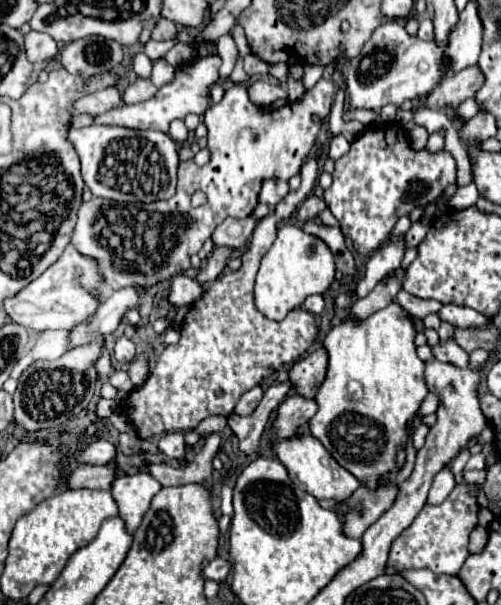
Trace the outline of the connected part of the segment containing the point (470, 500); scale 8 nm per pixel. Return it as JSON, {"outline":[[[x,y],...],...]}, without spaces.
{"outline":[[[461,482],[455,484],[451,494],[437,506],[425,504],[419,516],[413,520],[409,528],[405,528],[399,538],[391,544],[389,550],[389,560],[387,566],[395,570],[407,570],[407,568],[427,568],[437,574],[457,574],[463,562],[469,556],[467,542],[471,530],[477,526],[477,512],[479,504],[475,496],[471,494],[473,490],[481,488],[479,484],[469,484]]]}

